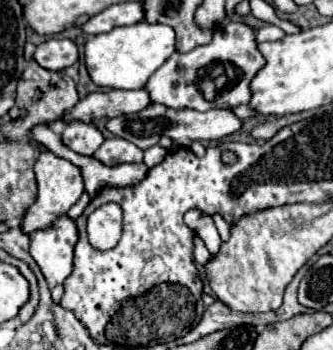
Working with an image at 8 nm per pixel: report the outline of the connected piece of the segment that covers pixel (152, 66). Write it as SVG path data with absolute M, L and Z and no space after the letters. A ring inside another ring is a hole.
M138 22L136 26L120 26L106 34L96 34L86 40L86 68L96 86L138 90L144 88L148 78L172 56L176 50L174 30L164 24Z

